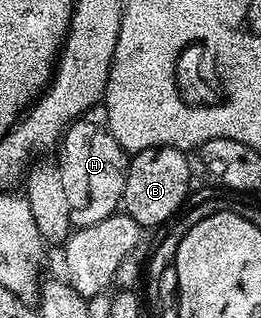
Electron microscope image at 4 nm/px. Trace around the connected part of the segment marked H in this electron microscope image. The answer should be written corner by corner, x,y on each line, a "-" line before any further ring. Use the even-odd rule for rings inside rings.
105,104
93,105
68,126
60,142
61,149
62,154
56,161
62,171
68,207
72,207
72,226
100,223
100,219
108,219
113,213
119,212
124,195
128,154
120,147
120,143
116,143
108,127

